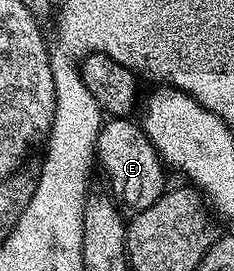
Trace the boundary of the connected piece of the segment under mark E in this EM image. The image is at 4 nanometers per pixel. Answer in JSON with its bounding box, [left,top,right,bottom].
[95,118,165,213]

